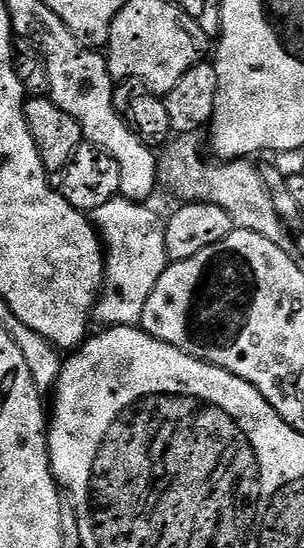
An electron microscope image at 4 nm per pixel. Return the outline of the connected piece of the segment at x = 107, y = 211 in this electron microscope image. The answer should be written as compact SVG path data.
M120 195L95 209L93 221L105 246L103 292L99 294L93 314L100 326L138 326L143 320L145 303L149 303L149 295L153 295L153 287L157 287L157 279L161 279L167 269L165 221L151 207Z

